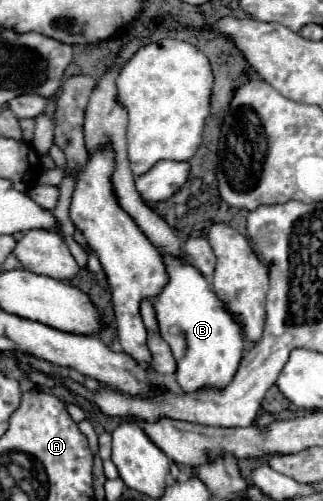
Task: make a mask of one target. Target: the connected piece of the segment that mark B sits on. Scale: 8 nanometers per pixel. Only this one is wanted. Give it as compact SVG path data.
M164 258L164 262L166 262L170 280L164 286L164 290L160 292L160 296L154 298L154 308L156 308L160 334L166 340L166 344L170 346L172 356L176 360L176 380L184 394L194 394L202 388L222 390L232 382L232 378L236 376L236 370L240 366L240 358L242 358L242 350L244 350L244 338L242 338L240 324L228 314L228 310L224 308L224 304L220 302L216 292L208 286L206 278L190 262L168 262L168 258Z

